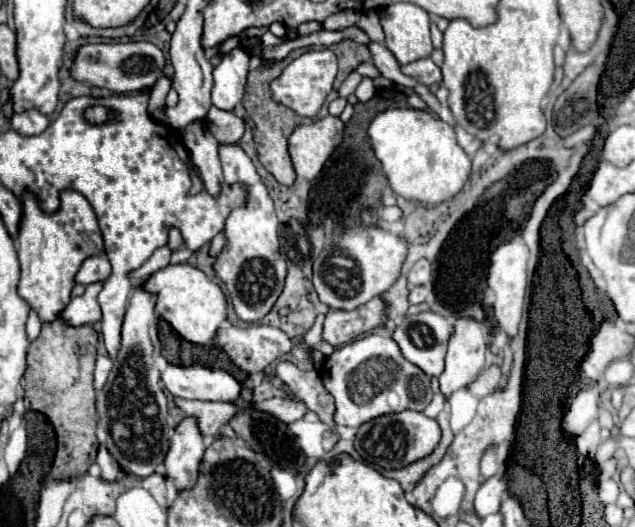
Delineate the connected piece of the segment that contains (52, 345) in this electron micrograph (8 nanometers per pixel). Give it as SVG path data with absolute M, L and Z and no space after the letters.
M61 316L53 322L43 322L41 334L31 342L27 352L27 370L23 376L25 388L25 408L43 412L57 432L57 454L49 474L49 480L55 476L81 476L87 472L89 464L97 456L99 440L95 436L95 388L93 388L93 366L97 356L97 332L91 326L69 326Z

